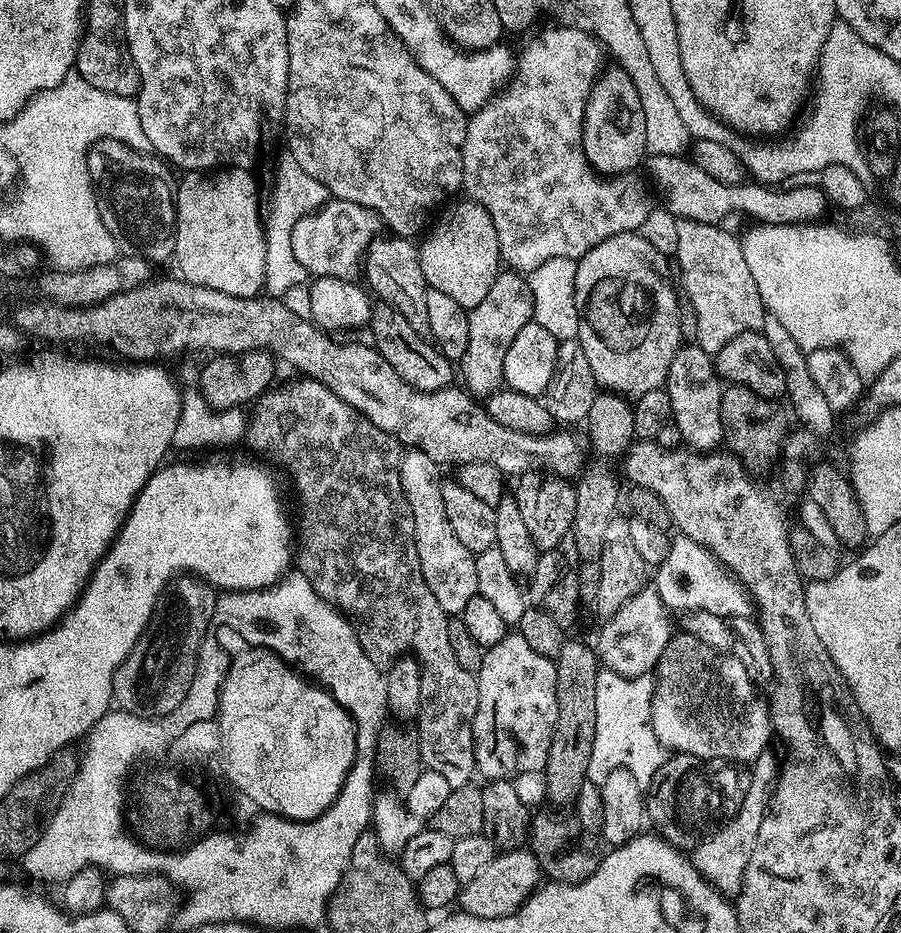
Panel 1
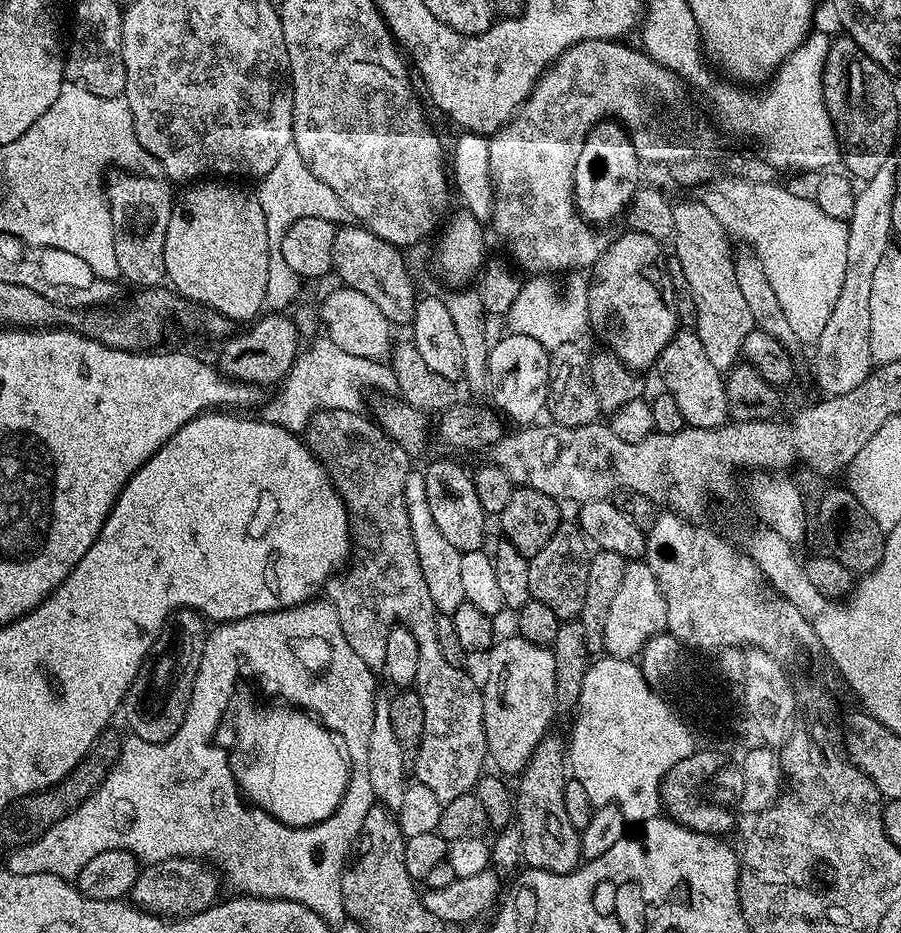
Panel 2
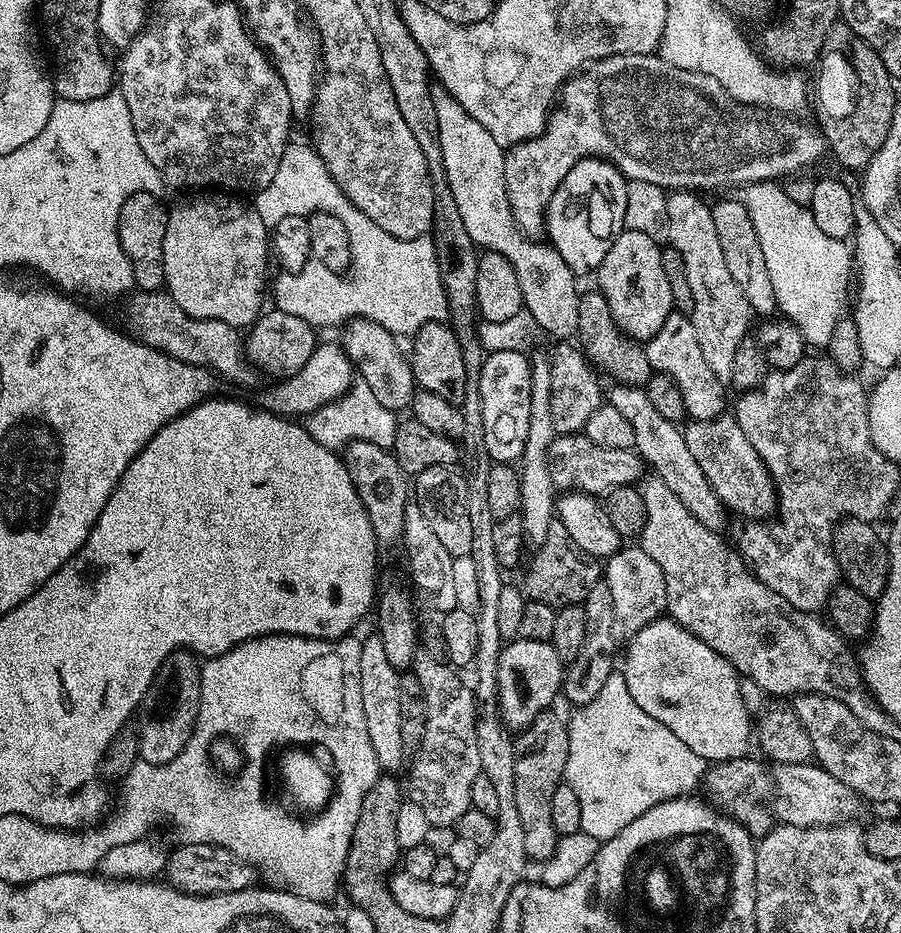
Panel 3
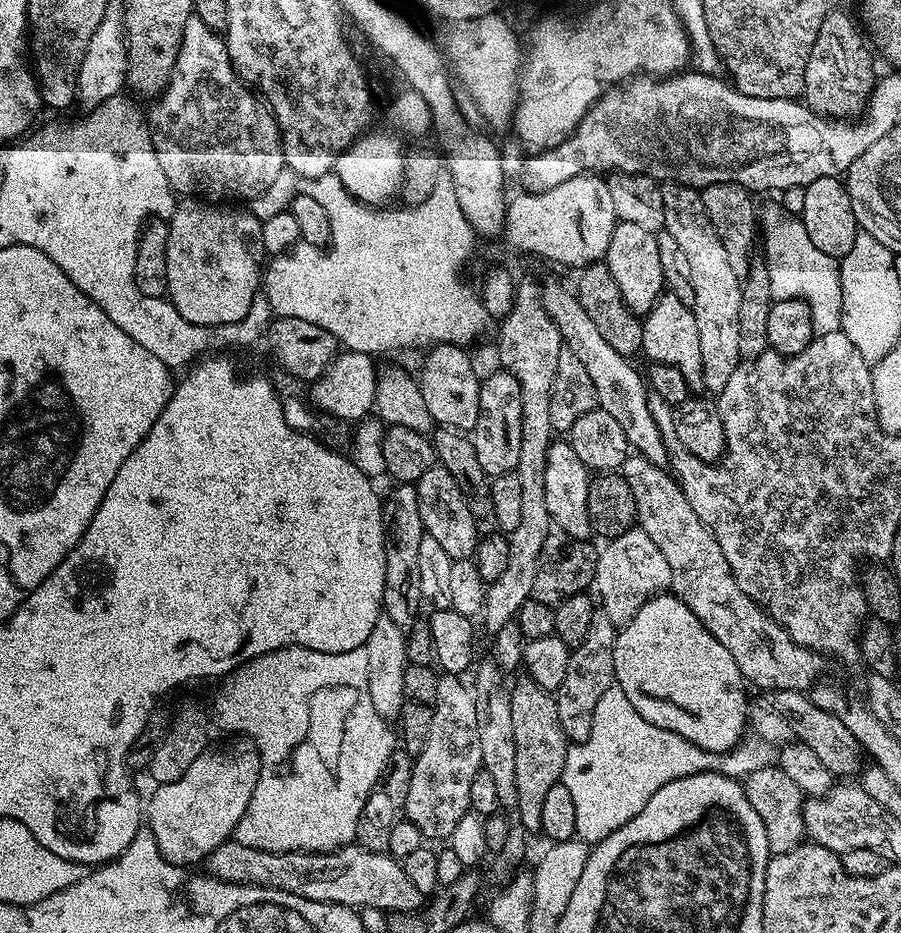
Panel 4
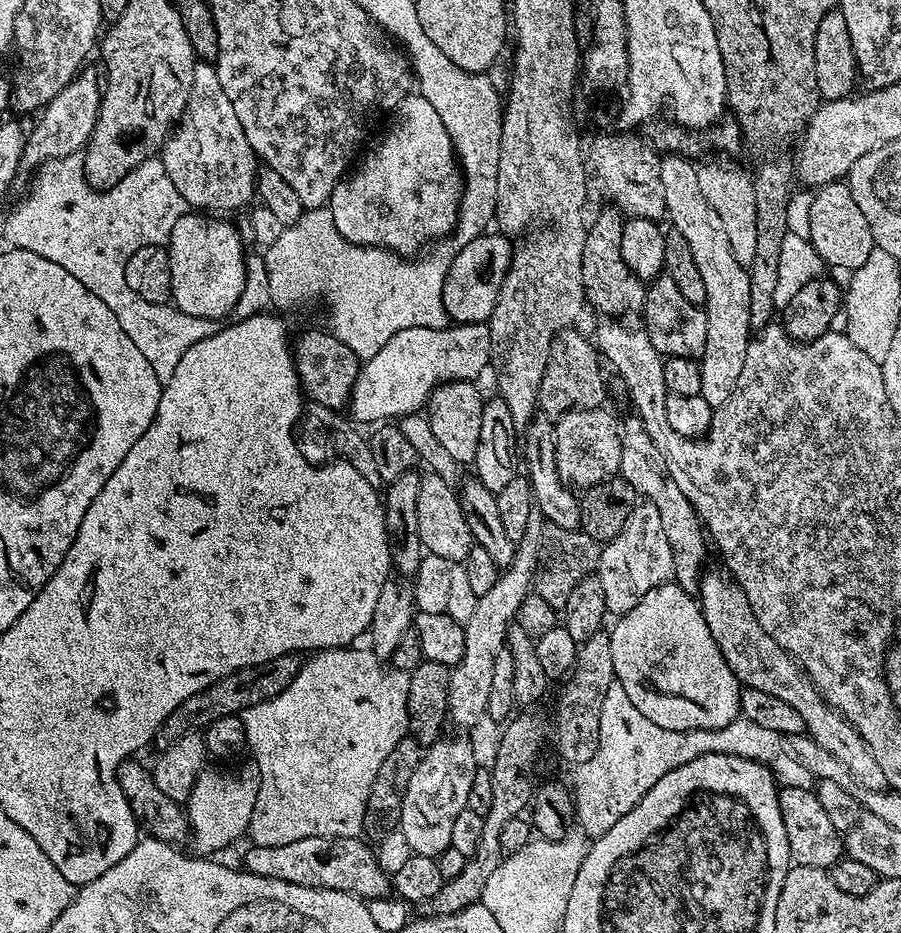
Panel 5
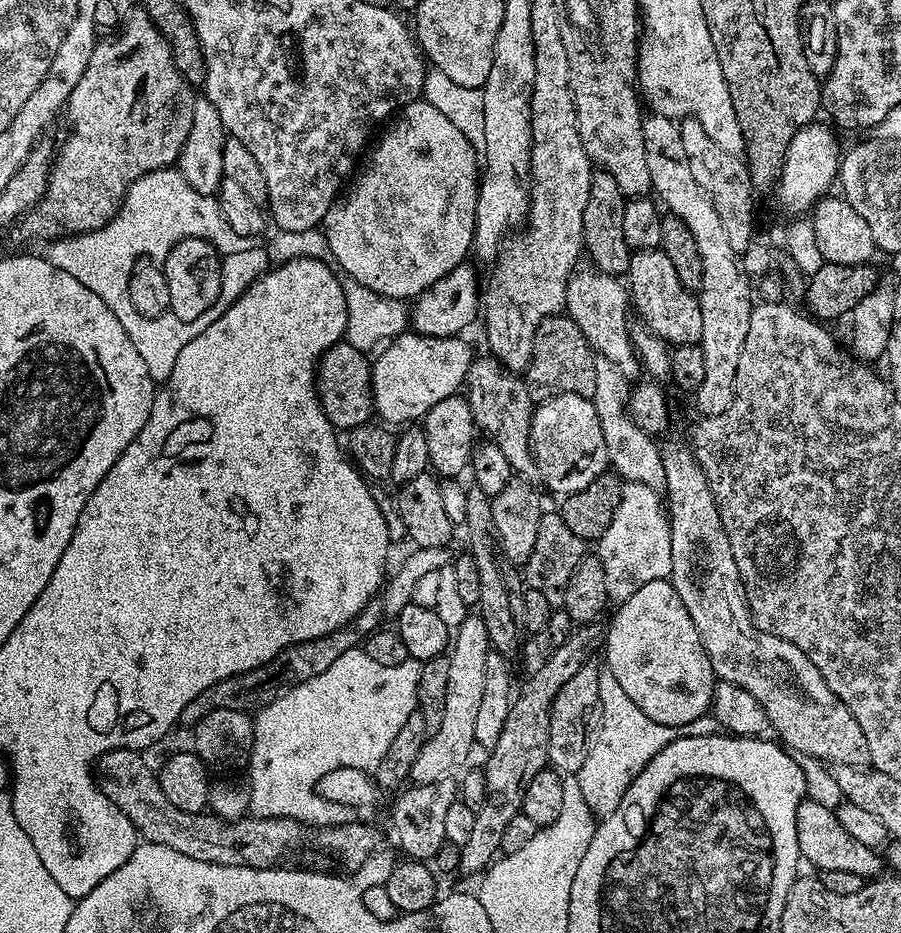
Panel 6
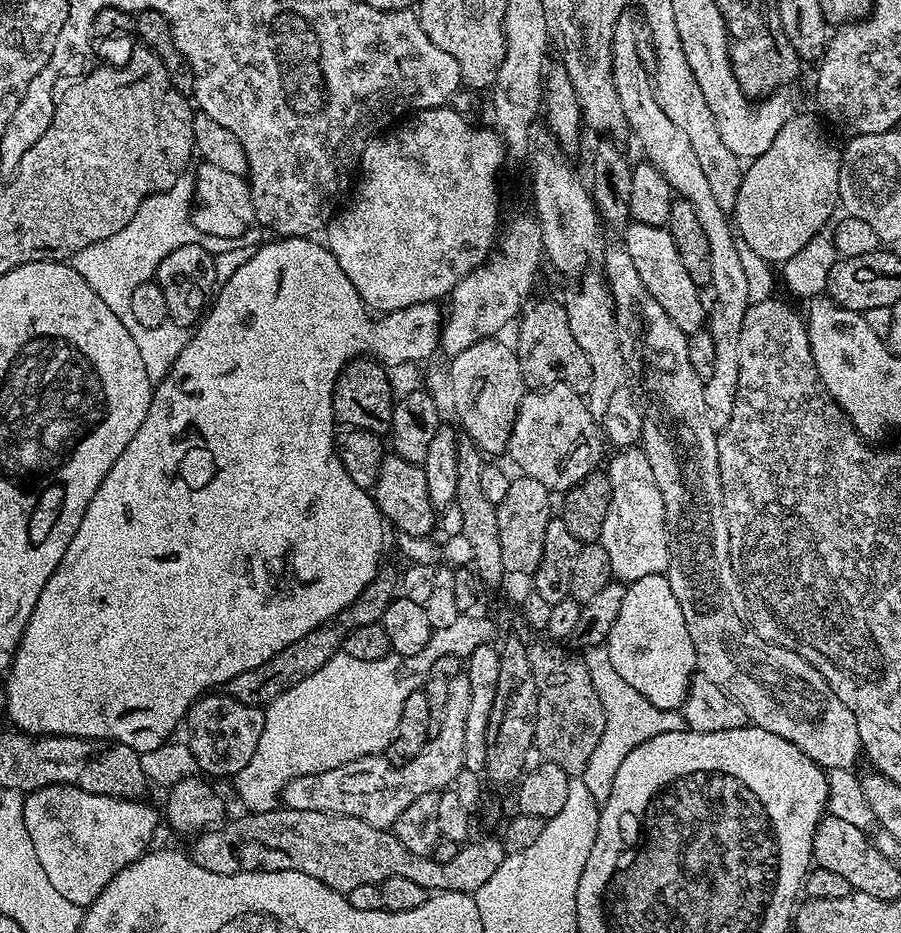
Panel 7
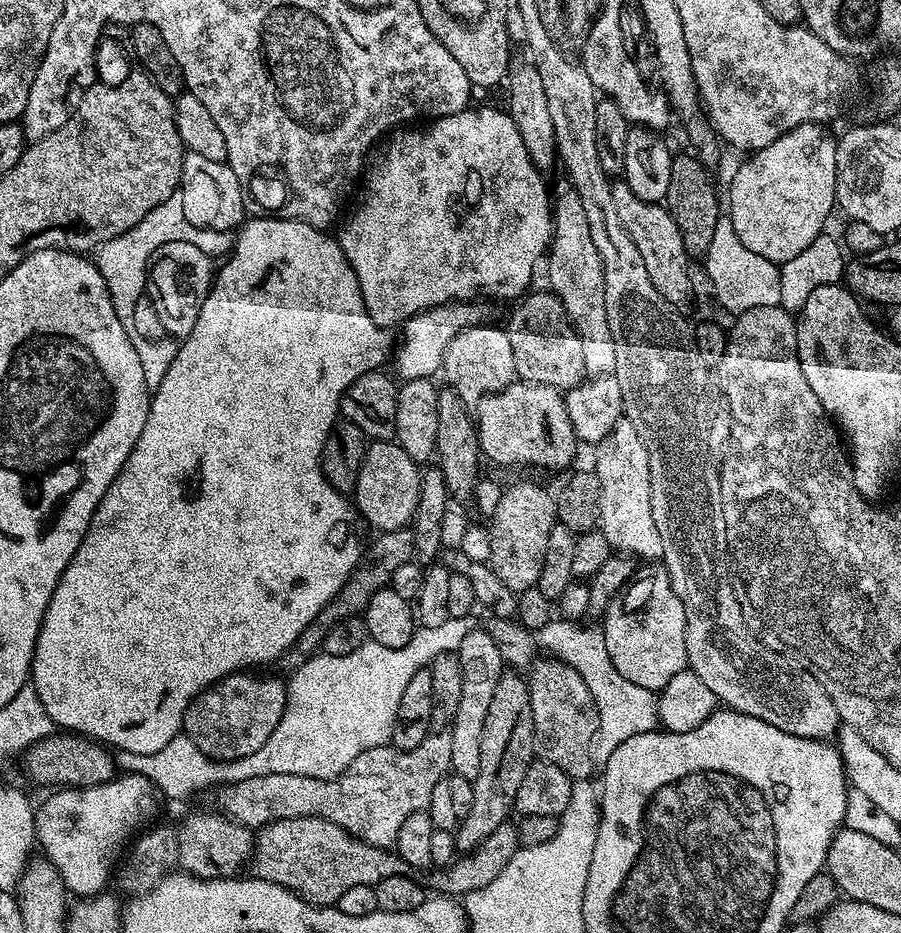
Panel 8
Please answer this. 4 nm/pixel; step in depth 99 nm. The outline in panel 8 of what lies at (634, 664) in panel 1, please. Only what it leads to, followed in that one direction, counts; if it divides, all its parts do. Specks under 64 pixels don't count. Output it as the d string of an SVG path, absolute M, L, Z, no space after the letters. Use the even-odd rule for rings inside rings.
M618 426L612 431L605 440L603 440L598 446L600 452L596 456L596 465L594 465L594 471L598 482L602 486L602 494L600 495L600 519L598 521L598 530L606 539L608 544L620 554L627 554L633 558L639 558L644 560L656 560L659 561L663 557L664 551L662 550L662 534L658 534L658 526L654 526L654 510L652 509L652 487L650 486L650 458L646 454L646 446L642 442L642 438L638 438L638 434L630 426Z

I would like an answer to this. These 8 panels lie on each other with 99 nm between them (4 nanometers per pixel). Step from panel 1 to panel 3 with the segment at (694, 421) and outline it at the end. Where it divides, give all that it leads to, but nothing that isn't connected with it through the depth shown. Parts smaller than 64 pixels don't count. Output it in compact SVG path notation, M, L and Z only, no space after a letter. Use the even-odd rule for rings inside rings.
M672 311L662 322L662 330L654 334L644 344L646 358L650 362L653 372L664 372L682 390L682 399L686 402L688 416L693 420L714 420L725 415L724 388L725 381L714 378L714 370L706 363L702 355L702 346L698 342L698 330L694 330L691 315Z

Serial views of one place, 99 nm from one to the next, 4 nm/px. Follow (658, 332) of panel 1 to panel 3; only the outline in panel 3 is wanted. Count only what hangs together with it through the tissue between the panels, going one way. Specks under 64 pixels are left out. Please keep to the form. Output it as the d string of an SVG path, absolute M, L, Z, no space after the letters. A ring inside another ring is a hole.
M621 232L614 246L610 246L610 254L601 262L599 276L598 290L610 302L610 310L627 336L646 342L662 330L662 322L666 322L674 305L666 270L662 270L662 248L658 241L646 238L646 234Z

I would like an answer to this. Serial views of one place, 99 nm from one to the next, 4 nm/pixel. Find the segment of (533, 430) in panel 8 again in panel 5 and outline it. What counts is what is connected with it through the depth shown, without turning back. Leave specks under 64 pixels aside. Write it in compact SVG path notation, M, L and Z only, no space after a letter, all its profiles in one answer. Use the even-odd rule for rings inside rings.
M574 408L554 424L556 472L565 484L576 490L587 490L617 475L622 462L621 425L610 413L599 408Z

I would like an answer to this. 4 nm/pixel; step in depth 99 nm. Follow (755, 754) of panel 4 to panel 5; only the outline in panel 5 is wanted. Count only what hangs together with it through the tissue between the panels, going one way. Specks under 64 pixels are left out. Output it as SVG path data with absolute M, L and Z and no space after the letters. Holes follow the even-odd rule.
M614 682L610 690L606 690L606 698L602 698L598 750L590 762L582 762L575 769L576 777L570 780L579 831L589 838L606 834L614 822L626 818L626 814L642 802L658 778L702 754L730 754L767 764L785 788L812 788L814 784L812 772L790 754L790 746L781 732L766 730L766 726L758 726L758 722L743 718L732 720L718 730L662 730L662 726L654 726L646 714L640 713L638 706L626 698L626 690Z

